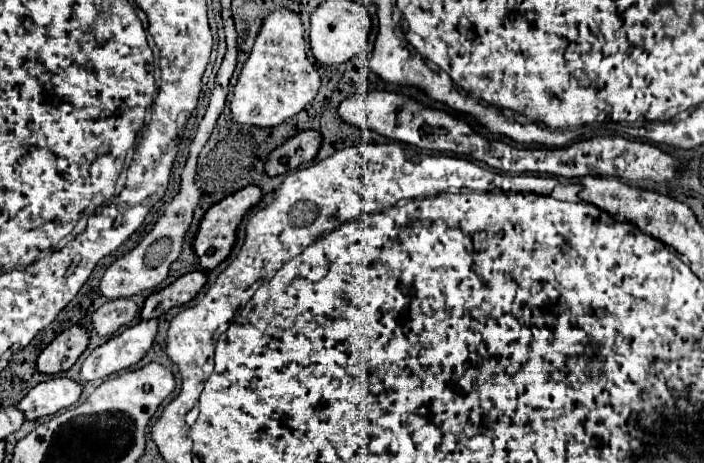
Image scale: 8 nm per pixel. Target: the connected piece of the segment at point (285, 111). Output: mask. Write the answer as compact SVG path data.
M279 7L271 11L261 25L253 51L245 61L237 85L233 89L231 113L239 125L275 127L285 119L297 115L307 103L311 103L321 85L321 77L307 59L305 31L297 13Z

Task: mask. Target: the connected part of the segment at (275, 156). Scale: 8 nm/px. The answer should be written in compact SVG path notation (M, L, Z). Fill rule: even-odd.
M315 129L301 131L295 137L287 139L283 145L279 145L271 155L267 157L265 171L273 175L283 175L291 169L297 169L303 163L309 163L317 157L317 151L321 147L321 133Z

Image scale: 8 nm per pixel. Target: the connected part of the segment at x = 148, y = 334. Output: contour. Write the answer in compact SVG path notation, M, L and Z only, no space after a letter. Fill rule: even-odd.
M157 319L139 321L119 335L109 337L103 345L95 347L81 367L81 381L103 379L111 373L135 365L153 345L157 335Z

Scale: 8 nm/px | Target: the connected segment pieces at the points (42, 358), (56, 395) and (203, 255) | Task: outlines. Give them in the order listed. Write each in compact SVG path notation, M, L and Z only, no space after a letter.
M75 323L67 331L59 333L39 355L37 369L41 373L61 373L67 371L77 357L89 345L89 331L83 323Z
M55 377L43 383L37 383L17 407L25 413L25 419L39 419L55 415L61 409L75 405L81 397L83 383L69 377Z
M247 185L239 191L235 191L233 195L221 199L219 203L215 203L203 217L201 225L199 225L199 233L195 237L195 253L199 257L199 263L201 263L201 269L205 271L211 271L213 267L217 267L229 253L231 253L231 247L235 243L235 231L237 231L237 225L241 223L241 219L245 217L245 213L249 209L253 209L259 201L263 199L263 191L257 187L257 185Z

